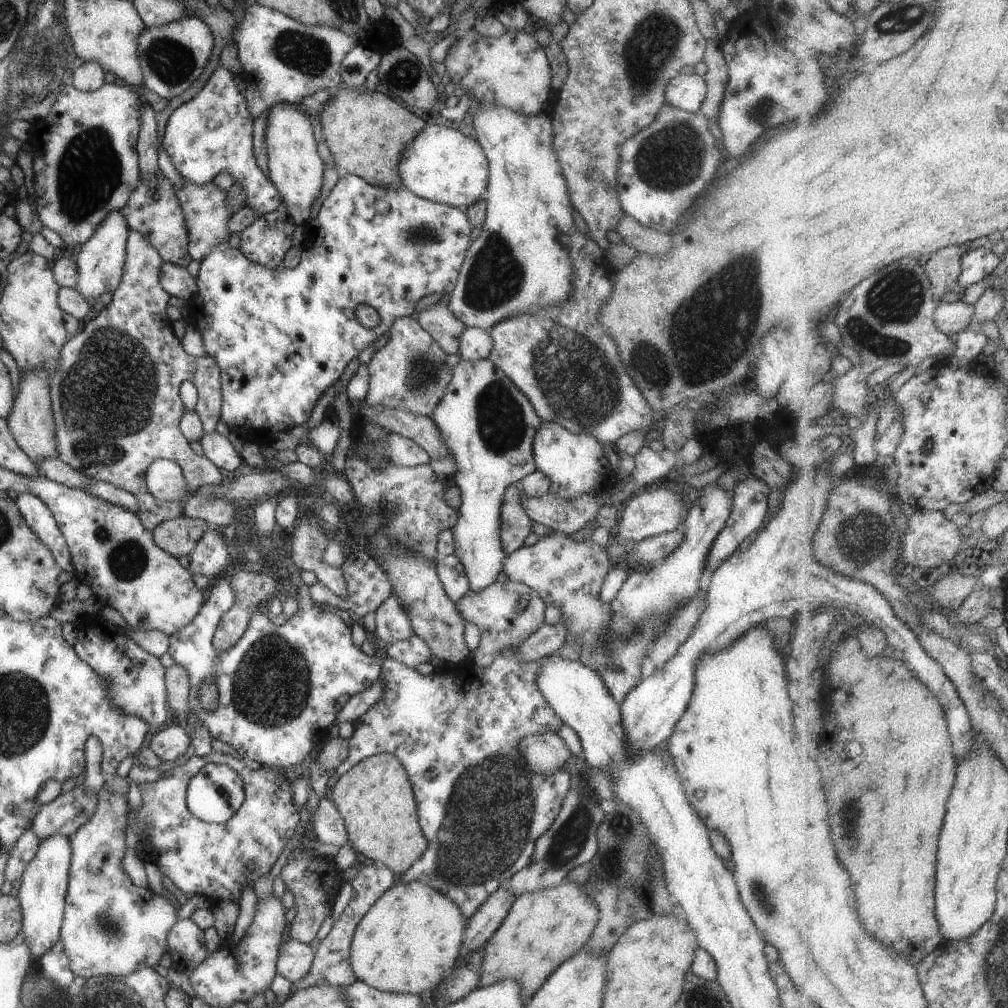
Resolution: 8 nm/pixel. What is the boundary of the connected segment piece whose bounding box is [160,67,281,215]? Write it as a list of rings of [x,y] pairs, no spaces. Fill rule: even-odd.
[[[217,67],[205,86],[184,104],[175,108],[165,123],[161,146],[176,172],[189,184],[201,186],[226,171],[239,182],[245,204],[243,207],[264,215],[281,207],[275,186],[257,166],[252,152],[252,117],[243,94],[235,86],[234,76]]]

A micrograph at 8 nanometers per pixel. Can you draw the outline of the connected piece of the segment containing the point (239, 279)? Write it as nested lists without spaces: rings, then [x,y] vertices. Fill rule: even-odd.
[[[342,173],[337,184],[329,190],[327,197],[321,203],[315,218],[306,221],[303,226],[307,230],[306,246],[300,249],[299,264],[293,266],[293,268],[282,269],[281,266],[267,268],[267,266],[261,266],[261,264],[247,260],[237,248],[229,246],[227,241],[215,244],[205,254],[205,258],[200,261],[199,272],[197,272],[197,277],[194,278],[197,292],[195,292],[193,299],[187,303],[184,311],[188,322],[199,332],[204,351],[215,360],[221,372],[222,396],[217,422],[225,423],[229,431],[235,430],[244,441],[256,443],[259,447],[270,446],[276,435],[293,426],[303,425],[305,420],[309,419],[313,406],[321,397],[321,394],[340,378],[341,372],[347,367],[347,362],[358,356],[368,344],[379,338],[397,318],[412,315],[415,304],[421,298],[433,293],[450,294],[457,281],[458,271],[465,257],[465,252],[471,244],[469,240],[471,227],[461,208],[458,209],[419,198],[407,189],[386,190],[369,185],[356,175]],[[375,202],[383,202],[381,214],[377,212]],[[363,304],[373,307],[379,316],[379,324],[374,328],[361,326],[357,316],[355,316],[355,308]]]

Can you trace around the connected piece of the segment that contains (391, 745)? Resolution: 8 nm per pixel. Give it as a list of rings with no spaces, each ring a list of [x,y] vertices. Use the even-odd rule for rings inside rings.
[[[517,647],[505,648],[484,668],[472,664],[468,655],[450,671],[436,669],[425,676],[397,660],[382,657],[383,694],[353,722],[355,730],[347,739],[349,754],[334,769],[335,776],[342,776],[363,758],[378,753],[390,753],[399,760],[415,796],[417,819],[426,846],[421,856],[398,878],[401,882],[417,880],[439,890],[459,906],[467,919],[500,883],[507,882],[532,862],[534,843],[551,826],[569,790],[567,771],[561,768],[550,774],[537,774],[527,766],[524,754],[517,750],[519,740],[525,736],[556,733],[561,720],[537,688],[535,676],[539,672],[539,659],[523,662],[515,656],[515,650]]]

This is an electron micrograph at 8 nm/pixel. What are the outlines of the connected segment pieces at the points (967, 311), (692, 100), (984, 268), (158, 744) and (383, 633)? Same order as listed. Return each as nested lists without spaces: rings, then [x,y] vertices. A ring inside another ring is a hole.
[[[965,302],[941,303],[935,312],[935,324],[947,336],[966,330],[973,320],[974,305]]]
[[[695,73],[689,76],[682,74],[673,76],[663,90],[663,104],[669,104],[683,112],[698,112],[703,98],[705,98],[705,82]]]
[[[987,246],[975,250],[965,249],[962,257],[962,270],[959,276],[958,287],[960,292],[969,288],[980,279],[989,276],[996,266],[999,266],[1001,258],[993,253]]]
[[[169,726],[154,732],[148,748],[157,754],[161,761],[178,762],[184,758],[184,753],[190,745],[187,730],[181,726]]]
[[[392,593],[375,610],[375,632],[373,634],[382,640],[385,646],[396,641],[403,641],[411,635],[407,614],[403,612],[399,600]]]

